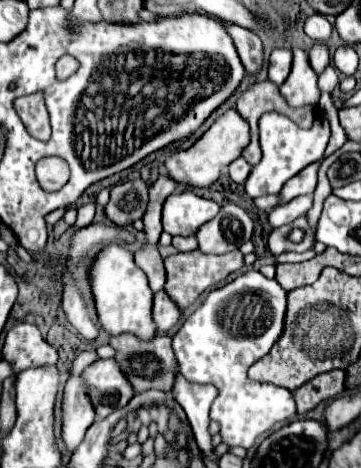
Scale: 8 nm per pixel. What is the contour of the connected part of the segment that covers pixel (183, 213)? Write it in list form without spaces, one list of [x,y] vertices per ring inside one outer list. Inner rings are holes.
[[[192,191],[172,193],[164,201],[162,225],[170,235],[194,235],[206,221],[214,219],[220,205],[194,195]]]

